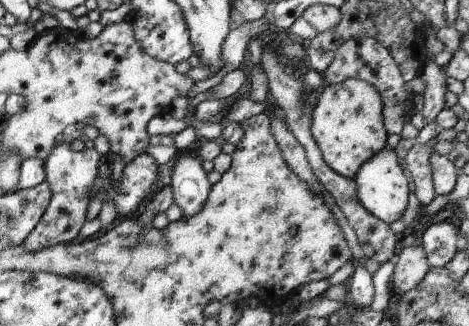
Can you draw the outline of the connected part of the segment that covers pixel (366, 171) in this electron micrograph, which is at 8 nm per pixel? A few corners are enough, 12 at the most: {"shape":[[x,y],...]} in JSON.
{"shape":[[391,149],[354,180],[359,201],[388,224],[407,209],[409,181]]}

